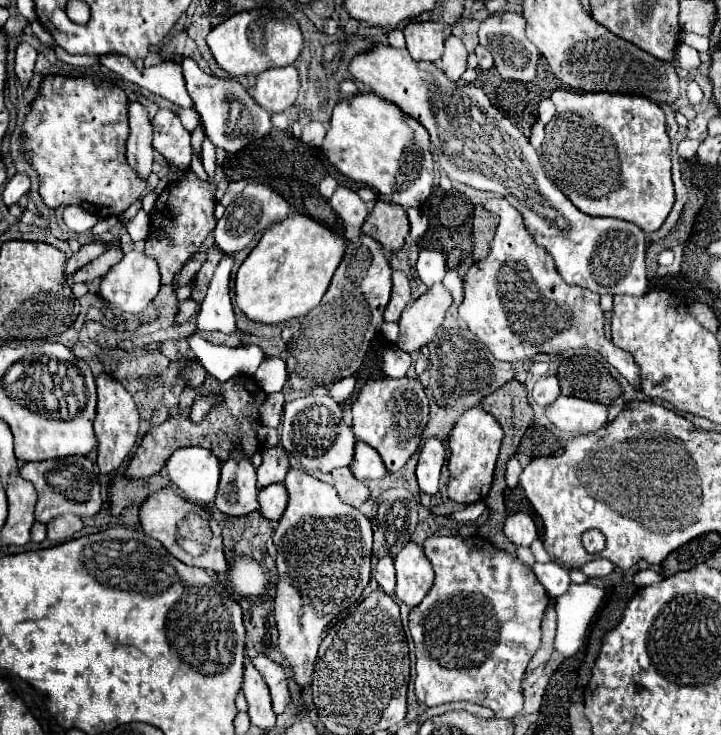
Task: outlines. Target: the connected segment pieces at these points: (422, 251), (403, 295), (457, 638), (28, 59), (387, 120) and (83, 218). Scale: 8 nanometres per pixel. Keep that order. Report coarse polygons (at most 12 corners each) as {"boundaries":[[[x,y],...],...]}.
{"boundaries":[[[419,245],[417,274],[427,288],[441,282],[448,268],[437,250]],[[393,272],[393,292],[383,318],[397,322],[411,302],[409,280],[403,272]],[[431,536],[417,700],[515,718],[549,604],[519,558]],[[27,42],[17,44],[15,74],[21,86],[33,76],[37,50]],[[373,92],[341,100],[321,148],[405,210],[433,190],[429,134]],[[67,206],[63,222],[75,234],[87,234],[99,218],[81,206]]]}

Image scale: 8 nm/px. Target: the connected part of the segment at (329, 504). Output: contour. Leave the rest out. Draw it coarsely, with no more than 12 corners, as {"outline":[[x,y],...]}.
{"outline":[[297,468],[273,534],[279,650],[311,684],[369,584],[373,530]]}

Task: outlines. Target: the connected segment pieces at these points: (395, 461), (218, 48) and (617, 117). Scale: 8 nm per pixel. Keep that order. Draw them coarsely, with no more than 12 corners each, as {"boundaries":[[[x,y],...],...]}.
{"boundaries":[[[367,380],[353,400],[355,438],[389,474],[419,450],[423,384]],[[279,8],[239,12],[207,46],[229,76],[293,64],[299,24]],[[555,90],[545,174],[655,232],[675,192],[649,98]]]}

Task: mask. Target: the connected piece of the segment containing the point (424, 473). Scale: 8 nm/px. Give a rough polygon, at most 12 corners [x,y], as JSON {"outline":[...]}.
{"outline":[[427,438],[419,452],[417,482],[423,494],[437,494],[443,442]]}

